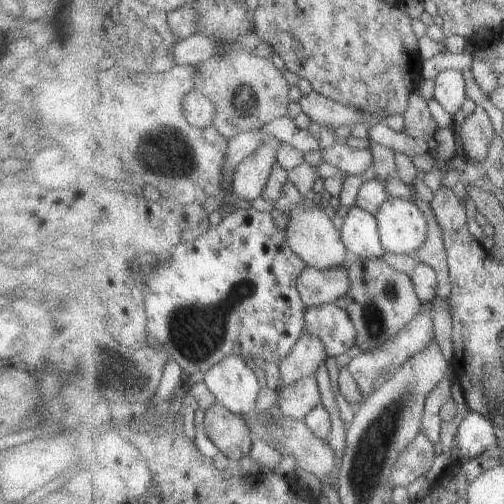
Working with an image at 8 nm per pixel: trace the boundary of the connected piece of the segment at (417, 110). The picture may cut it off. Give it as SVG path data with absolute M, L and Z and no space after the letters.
M416 89L414 94L411 94L409 107L404 115L403 133L411 138L429 142L439 129L439 124L431 113L429 103Z

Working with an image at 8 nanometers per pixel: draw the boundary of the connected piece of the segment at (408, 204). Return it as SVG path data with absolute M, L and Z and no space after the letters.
M390 197L376 218L385 253L412 255L426 242L429 222L412 200Z

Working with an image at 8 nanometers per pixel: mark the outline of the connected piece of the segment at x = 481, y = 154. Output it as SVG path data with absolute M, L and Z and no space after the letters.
M478 107L468 116L460 126L460 137L463 141L463 147L471 162L485 162L488 149L495 137L491 118L487 110Z

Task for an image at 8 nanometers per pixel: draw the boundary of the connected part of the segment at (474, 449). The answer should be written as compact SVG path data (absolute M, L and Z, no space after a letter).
M469 412L458 426L454 437L459 461L471 460L498 446L496 426L478 412Z

